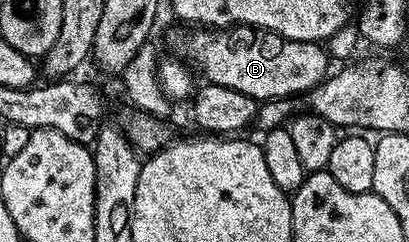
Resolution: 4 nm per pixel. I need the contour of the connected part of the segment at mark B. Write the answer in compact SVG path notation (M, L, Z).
M184 23L168 33L171 56L204 76L205 82L242 91L257 103L295 98L295 93L311 94L329 76L330 58L323 44L295 41L254 25L231 27L189 27Z

